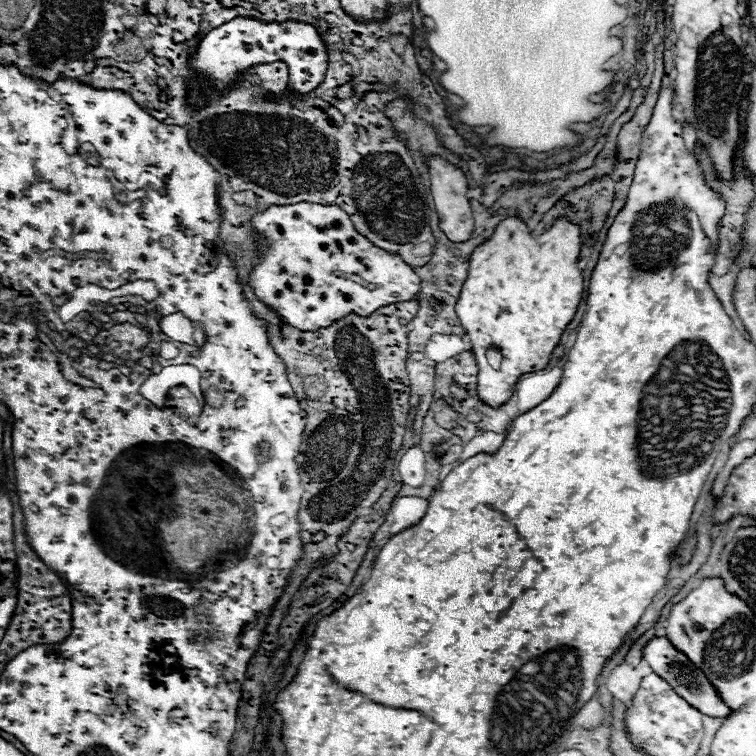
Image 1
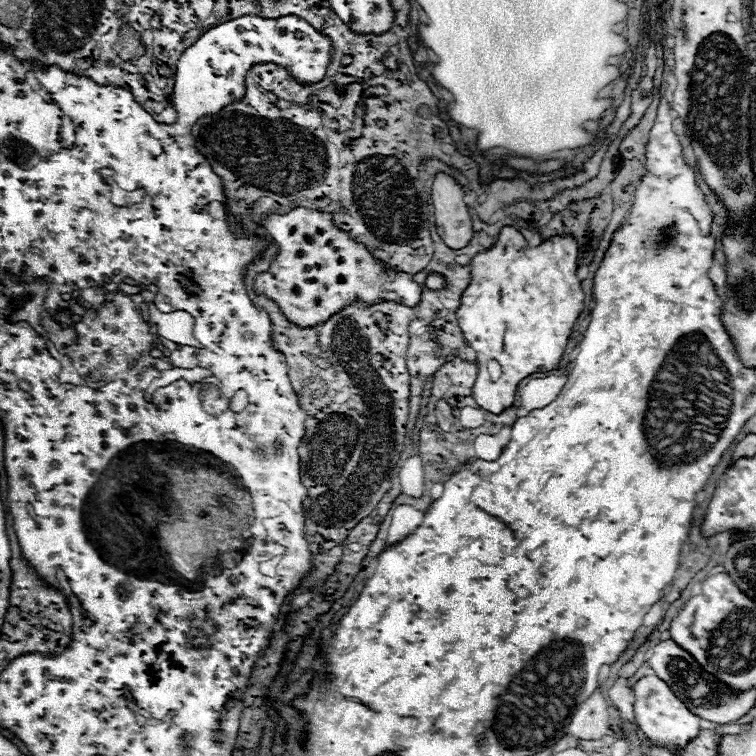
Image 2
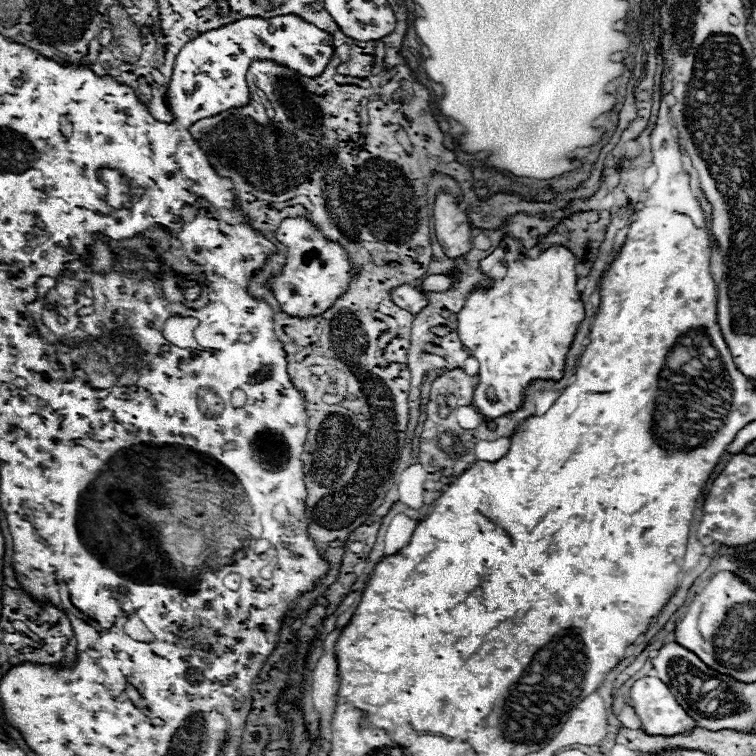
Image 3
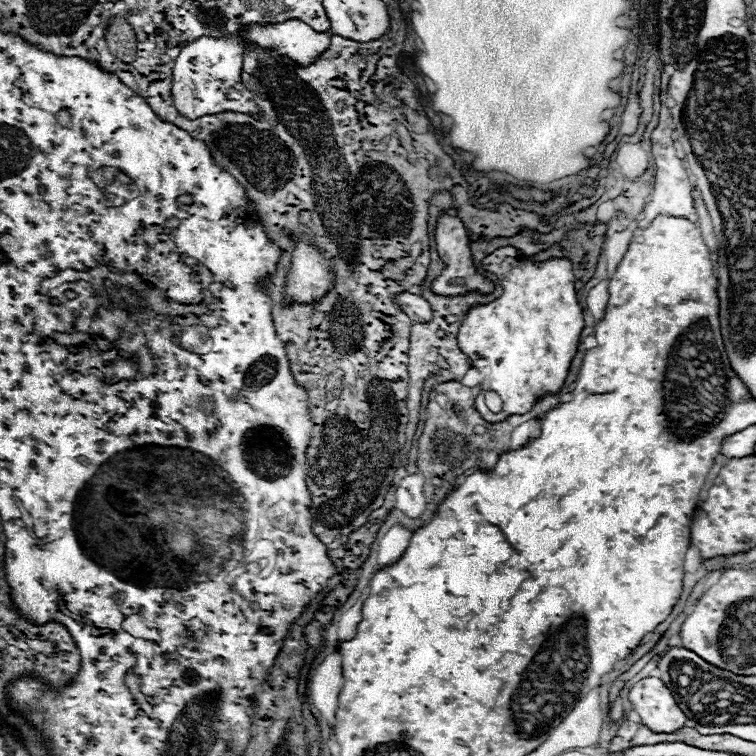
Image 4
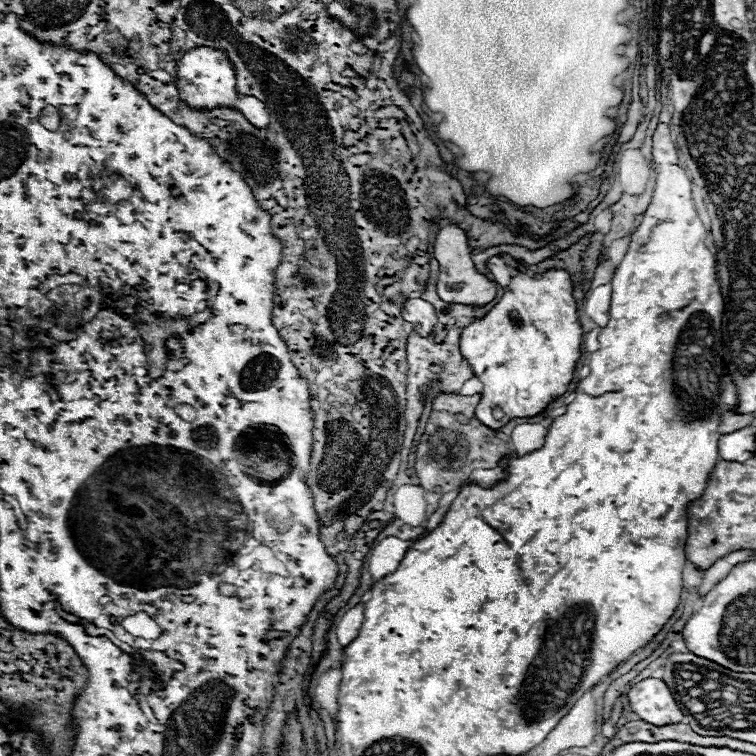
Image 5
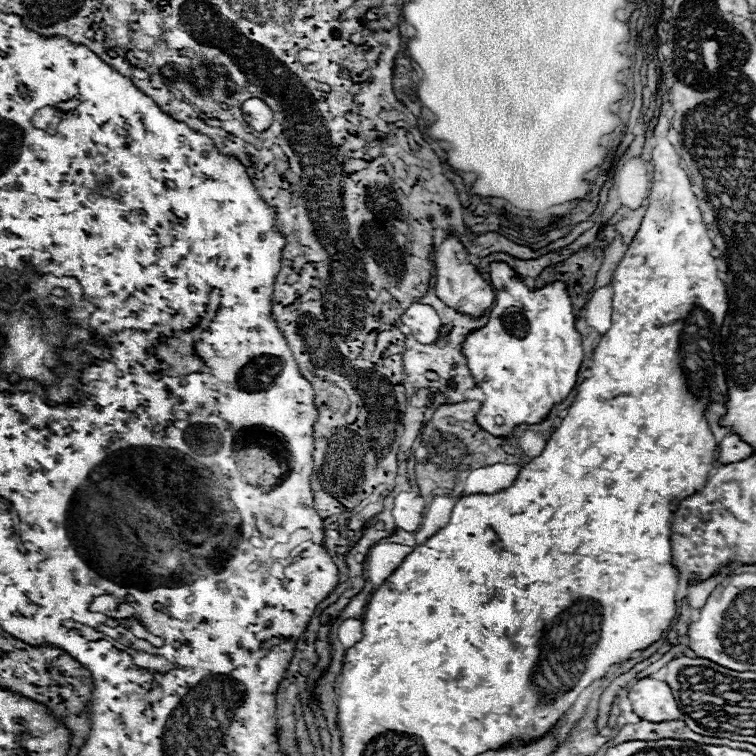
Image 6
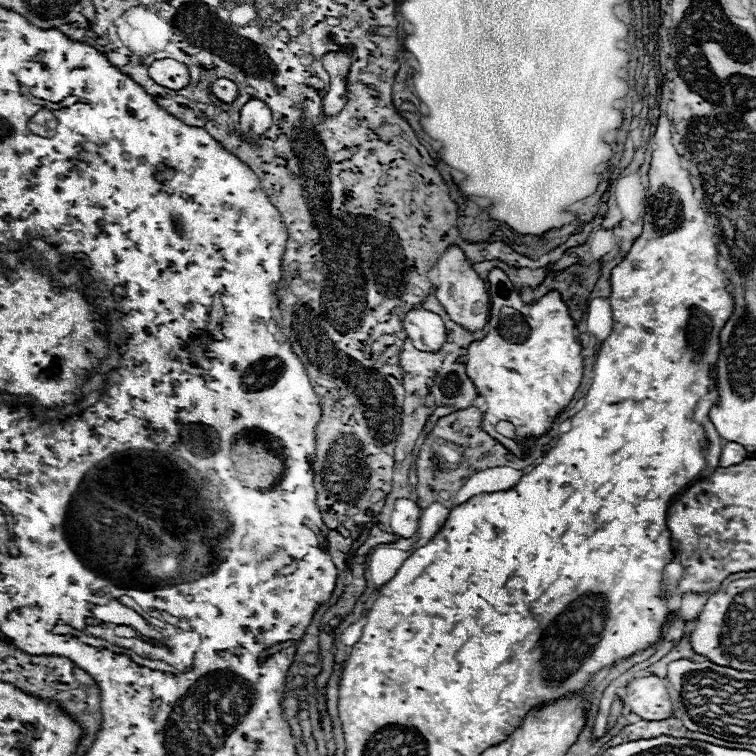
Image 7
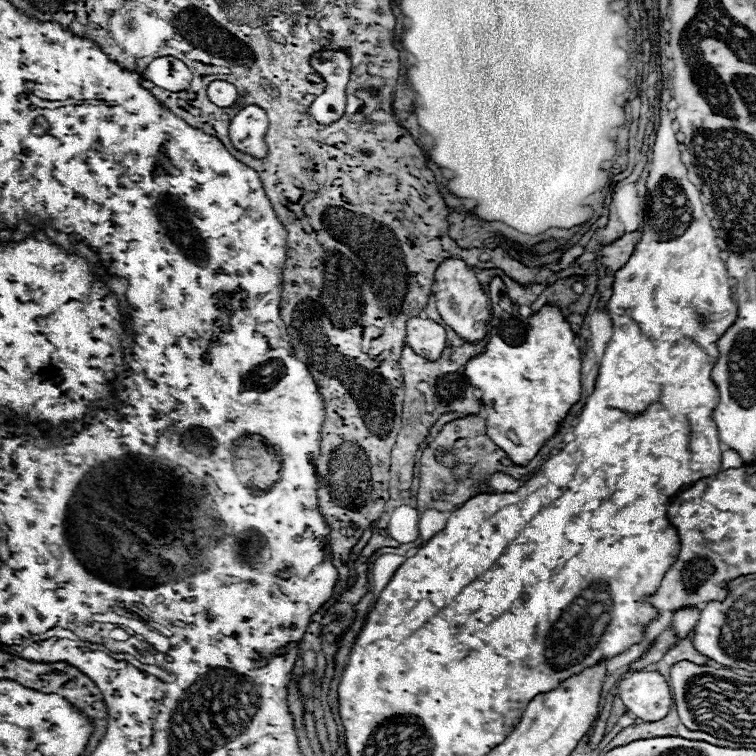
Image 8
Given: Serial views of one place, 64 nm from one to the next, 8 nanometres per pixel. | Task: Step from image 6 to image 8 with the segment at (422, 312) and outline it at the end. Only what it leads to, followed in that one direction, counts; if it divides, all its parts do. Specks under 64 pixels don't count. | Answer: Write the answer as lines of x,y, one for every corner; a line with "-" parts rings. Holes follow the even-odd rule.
414,316
406,324
406,344
420,356
438,360
446,346
446,330
432,318

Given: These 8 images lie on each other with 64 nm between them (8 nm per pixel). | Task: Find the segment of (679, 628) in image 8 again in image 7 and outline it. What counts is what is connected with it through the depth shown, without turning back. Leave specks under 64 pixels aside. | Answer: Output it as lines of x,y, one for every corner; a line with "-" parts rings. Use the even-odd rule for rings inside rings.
704,592
704,596
700,596
700,594
688,594
688,596
684,596
684,600
682,600
682,604
680,604
680,614
682,614
682,618
684,620
694,620
698,614
700,614
700,610
704,608
704,604
706,604
706,600
710,598
710,594
708,592

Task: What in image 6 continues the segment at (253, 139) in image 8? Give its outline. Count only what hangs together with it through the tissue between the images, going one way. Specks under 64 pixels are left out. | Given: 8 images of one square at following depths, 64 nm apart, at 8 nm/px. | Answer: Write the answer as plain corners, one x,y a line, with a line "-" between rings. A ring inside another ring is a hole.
258,98
244,100
242,112
244,112
246,122
258,132
266,130
272,124
272,110
266,104
258,104

